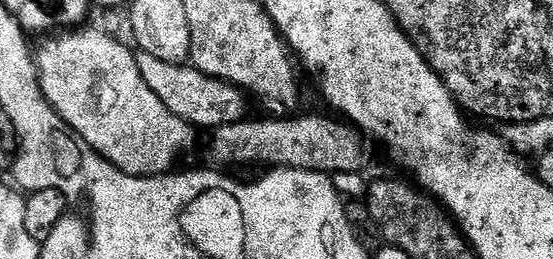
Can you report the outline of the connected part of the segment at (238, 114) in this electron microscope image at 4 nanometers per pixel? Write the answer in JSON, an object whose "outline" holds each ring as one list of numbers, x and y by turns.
{"outline":[[135,52,135,61,141,70,141,78,145,78,145,86,177,114,186,124,196,129,214,130,244,119,243,99,245,93,242,88,233,84,226,84,224,80,218,80,212,76,201,74,197,69,182,64,166,64,161,58,153,58,153,54]]}

